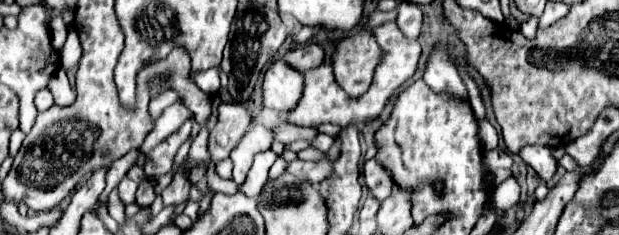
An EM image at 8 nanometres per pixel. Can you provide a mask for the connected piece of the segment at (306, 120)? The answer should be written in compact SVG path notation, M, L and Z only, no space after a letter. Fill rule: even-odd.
M385 22L381 26L377 26L373 30L377 43L383 50L383 60L377 66L374 74L371 88L357 100L349 98L341 88L339 84L335 82L335 76L333 76L333 68L331 68L331 54L333 54L333 46L327 50L327 58L325 62L315 68L315 70L309 70L305 72L305 90L303 90L303 96L297 104L297 108L293 112L289 112L287 120L293 122L293 124L299 124L299 126L319 126L323 122L331 122L331 124L337 124L337 126L349 126L351 122L369 122L373 118L377 118L381 114L381 110L385 108L389 96L407 80L413 76L415 68L417 68L417 62L419 62L419 54L421 54L421 46L417 40L407 40L403 36L403 32L397 28L395 22Z

